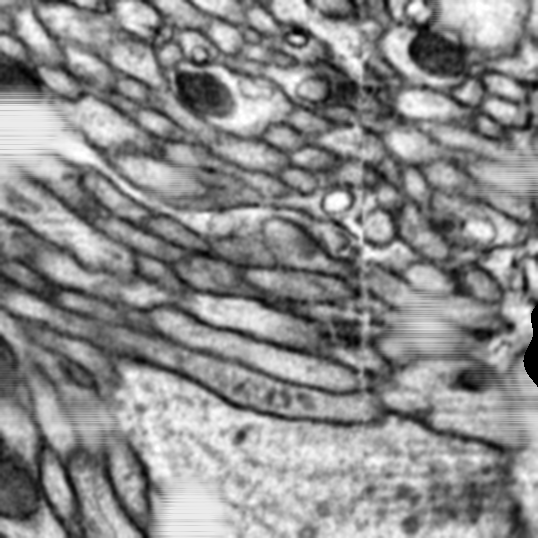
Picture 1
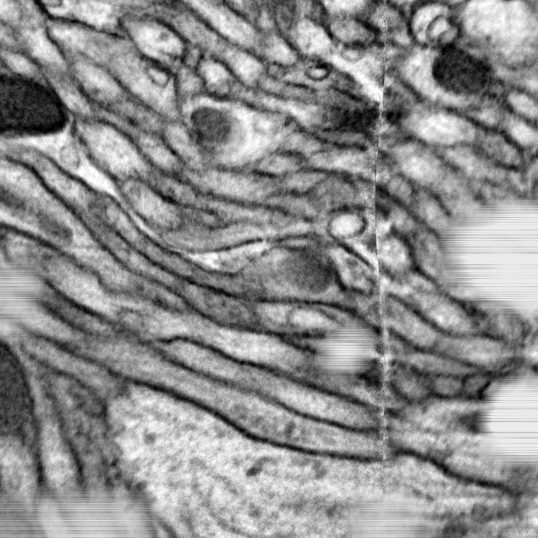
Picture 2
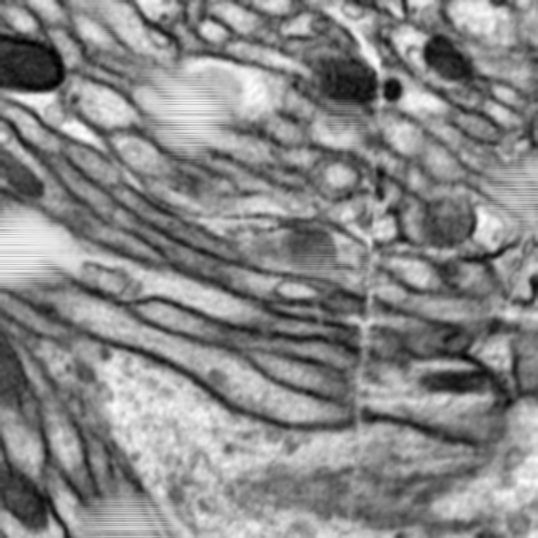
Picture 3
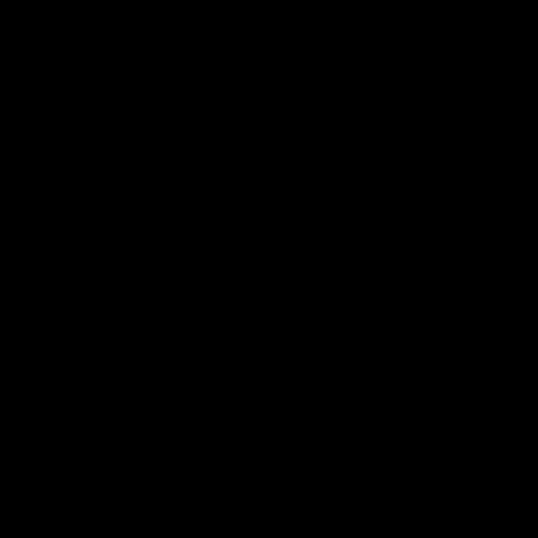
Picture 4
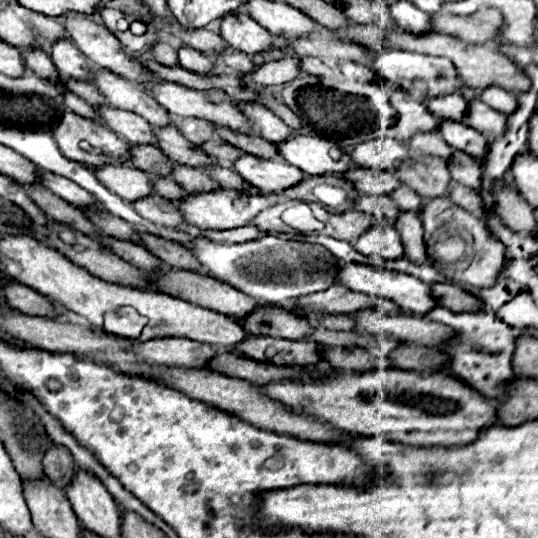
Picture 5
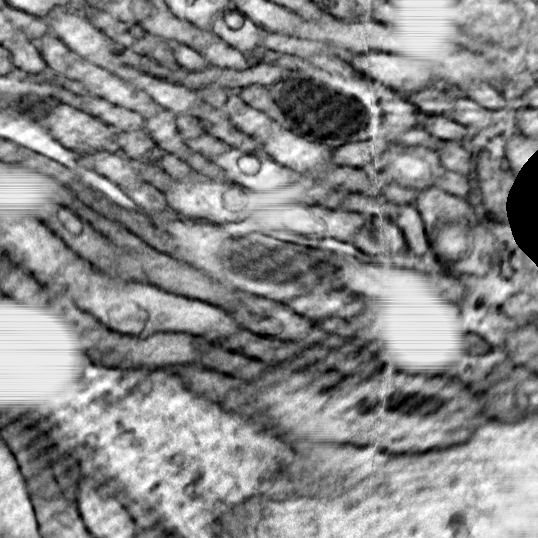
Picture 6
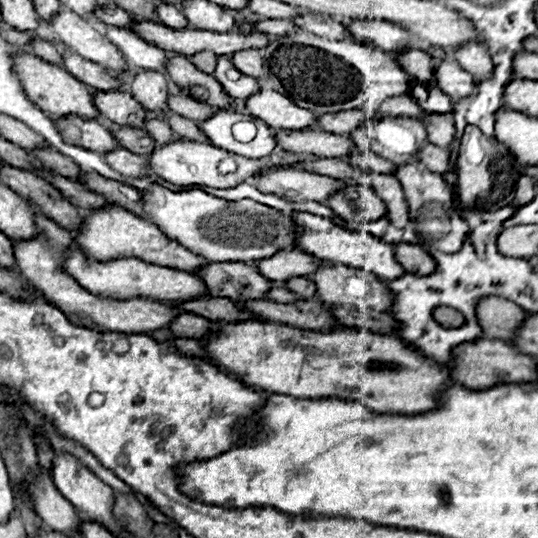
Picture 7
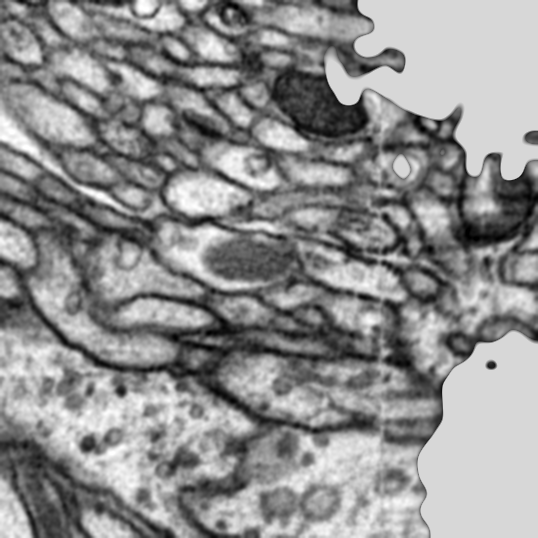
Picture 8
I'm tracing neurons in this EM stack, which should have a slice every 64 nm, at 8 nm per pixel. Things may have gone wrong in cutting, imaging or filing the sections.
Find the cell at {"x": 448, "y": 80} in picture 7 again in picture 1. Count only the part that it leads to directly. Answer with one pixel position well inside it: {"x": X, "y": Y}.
{"x": 510, "y": 115}

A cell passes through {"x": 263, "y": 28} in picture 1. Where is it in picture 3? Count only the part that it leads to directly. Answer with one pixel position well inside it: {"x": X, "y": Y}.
{"x": 268, "y": 0}

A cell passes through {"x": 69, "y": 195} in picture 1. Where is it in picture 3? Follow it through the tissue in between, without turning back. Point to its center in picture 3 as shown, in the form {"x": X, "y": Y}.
{"x": 28, "y": 126}

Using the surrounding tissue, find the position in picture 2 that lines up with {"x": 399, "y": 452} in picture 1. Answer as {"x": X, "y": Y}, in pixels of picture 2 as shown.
{"x": 417, "y": 492}

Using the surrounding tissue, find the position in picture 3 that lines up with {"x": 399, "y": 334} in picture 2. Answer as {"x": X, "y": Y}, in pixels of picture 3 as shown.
{"x": 383, "y": 301}

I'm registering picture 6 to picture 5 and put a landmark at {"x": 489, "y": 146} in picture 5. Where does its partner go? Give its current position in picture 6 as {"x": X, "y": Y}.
{"x": 485, "y": 140}

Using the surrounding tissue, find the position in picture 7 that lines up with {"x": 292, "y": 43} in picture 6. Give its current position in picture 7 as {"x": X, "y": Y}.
{"x": 290, "y": 11}

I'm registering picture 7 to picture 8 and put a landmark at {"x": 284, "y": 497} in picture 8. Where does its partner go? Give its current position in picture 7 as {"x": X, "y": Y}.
{"x": 263, "y": 464}

